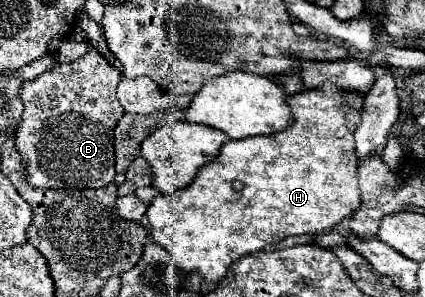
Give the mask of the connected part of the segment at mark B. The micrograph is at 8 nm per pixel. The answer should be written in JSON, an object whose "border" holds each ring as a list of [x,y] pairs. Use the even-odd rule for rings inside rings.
{"border":[[[90,49],[72,63],[58,63],[54,69],[24,81],[22,103],[24,113],[16,129],[16,149],[22,155],[26,179],[40,189],[100,189],[114,181],[114,127],[124,115],[116,97],[120,83],[118,69],[114,69],[96,49]]]}

